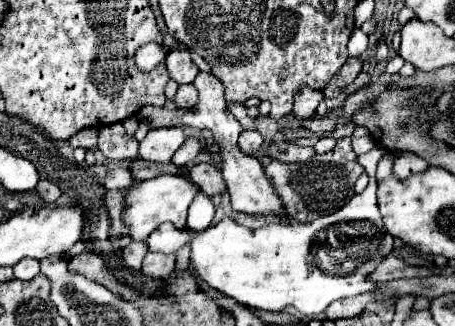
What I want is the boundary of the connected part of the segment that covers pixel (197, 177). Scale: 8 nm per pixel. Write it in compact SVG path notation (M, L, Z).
M199 163L199 165L193 165L189 169L189 177L193 183L197 183L201 187L201 191L209 197L215 197L215 195L223 195L227 191L225 187L225 181L221 177L221 171L213 165L207 165L207 163Z

